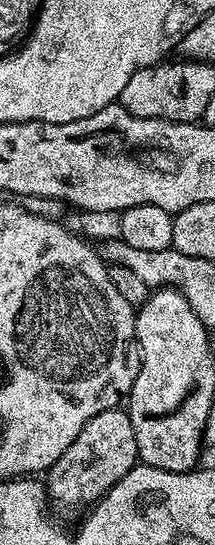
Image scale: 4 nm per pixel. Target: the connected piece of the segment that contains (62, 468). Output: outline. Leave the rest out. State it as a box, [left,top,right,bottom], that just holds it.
[43,407,138,508]

